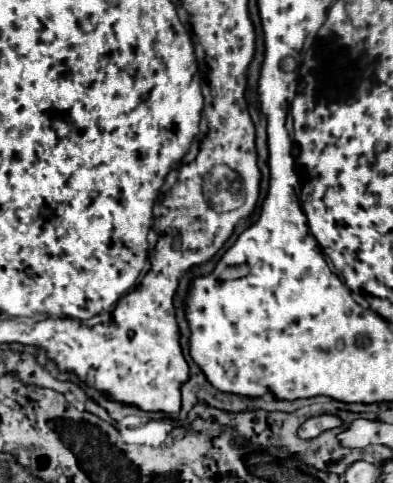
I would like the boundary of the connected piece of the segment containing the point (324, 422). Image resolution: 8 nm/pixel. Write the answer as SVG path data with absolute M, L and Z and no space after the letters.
M317 415L317 417L309 417L301 427L299 427L299 437L303 439L313 439L317 437L319 433L327 431L327 429L337 429L341 427L343 421L337 417L337 415Z

